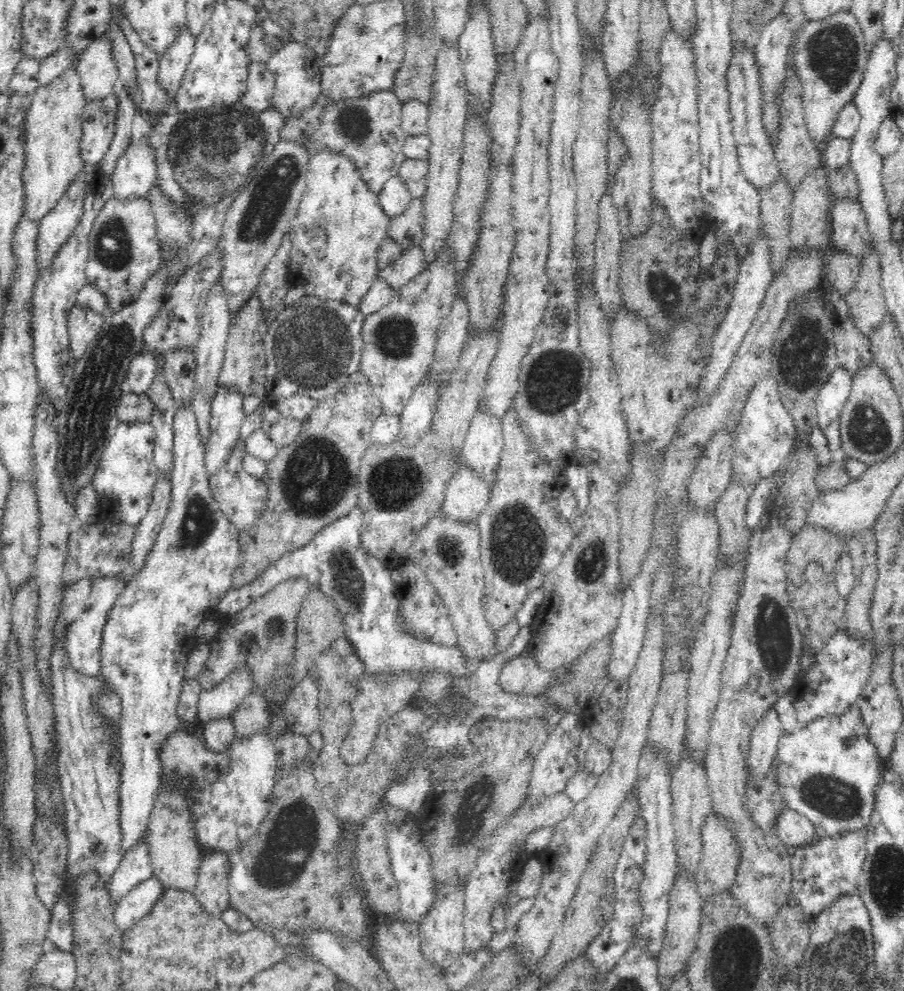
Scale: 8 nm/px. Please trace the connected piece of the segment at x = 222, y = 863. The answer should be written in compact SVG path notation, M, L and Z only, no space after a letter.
M223 851L204 852L192 893L202 909L215 917L221 918L222 913L229 907L229 874L229 854Z

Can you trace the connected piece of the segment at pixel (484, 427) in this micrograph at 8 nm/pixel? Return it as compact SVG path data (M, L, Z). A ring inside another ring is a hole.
M482 406L474 414L472 424L468 426L466 442L464 442L464 456L468 464L474 468L482 478L486 476L490 484L494 484L502 452L502 428L500 420L486 412Z

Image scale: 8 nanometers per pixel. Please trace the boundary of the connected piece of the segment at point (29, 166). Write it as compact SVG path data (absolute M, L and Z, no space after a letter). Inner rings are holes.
M80 53L76 54L70 68L62 76L46 86L39 86L34 102L26 114L26 130L22 131L26 133L23 214L30 220L40 220L46 216L83 170L80 143L83 136L84 108L89 101L82 91L80 77L75 69Z

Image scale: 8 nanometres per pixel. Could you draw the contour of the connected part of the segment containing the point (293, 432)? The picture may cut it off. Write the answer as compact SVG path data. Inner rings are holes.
M264 406L261 421L261 428L280 450L296 440L303 423L301 420L286 418L273 406Z

